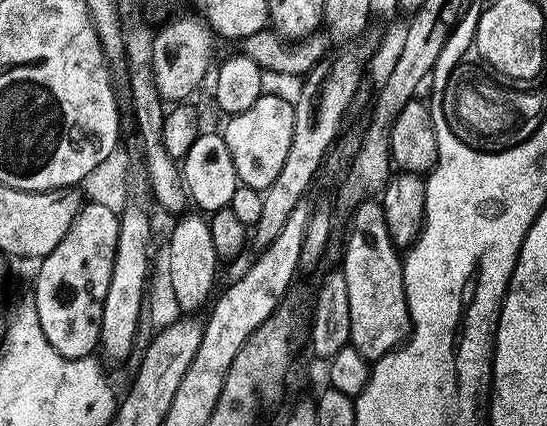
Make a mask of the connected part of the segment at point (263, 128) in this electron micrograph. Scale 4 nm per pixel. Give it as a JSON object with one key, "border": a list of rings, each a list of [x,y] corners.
{"border":[[[261,93],[250,108],[241,114],[233,114],[227,119],[228,127],[222,130],[228,139],[230,156],[234,156],[234,168],[241,186],[249,186],[258,191],[265,191],[274,184],[282,164],[286,161],[286,152],[290,152],[290,140],[294,140],[295,105],[276,94]]]}

